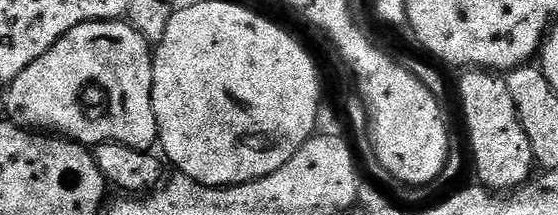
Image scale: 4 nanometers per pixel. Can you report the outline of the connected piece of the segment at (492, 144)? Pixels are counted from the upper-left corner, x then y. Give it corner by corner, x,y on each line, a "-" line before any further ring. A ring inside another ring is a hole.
469,70
461,80
461,112
469,127
473,164
482,185
490,190
516,190
534,175
535,161
531,138
523,130
508,79
488,70

